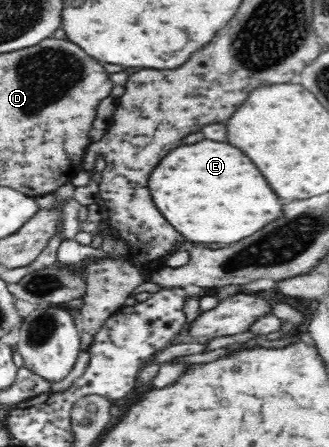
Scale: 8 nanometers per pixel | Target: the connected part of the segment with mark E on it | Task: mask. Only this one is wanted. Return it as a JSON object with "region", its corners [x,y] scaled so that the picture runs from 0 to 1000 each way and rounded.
{"region":[[[611,315],[526,333],[465,378],[453,418],[477,468],[568,539],[720,544],[812,499],[848,490],[854,445],[824,427],[805,396],[751,347],[696,320]]]}

